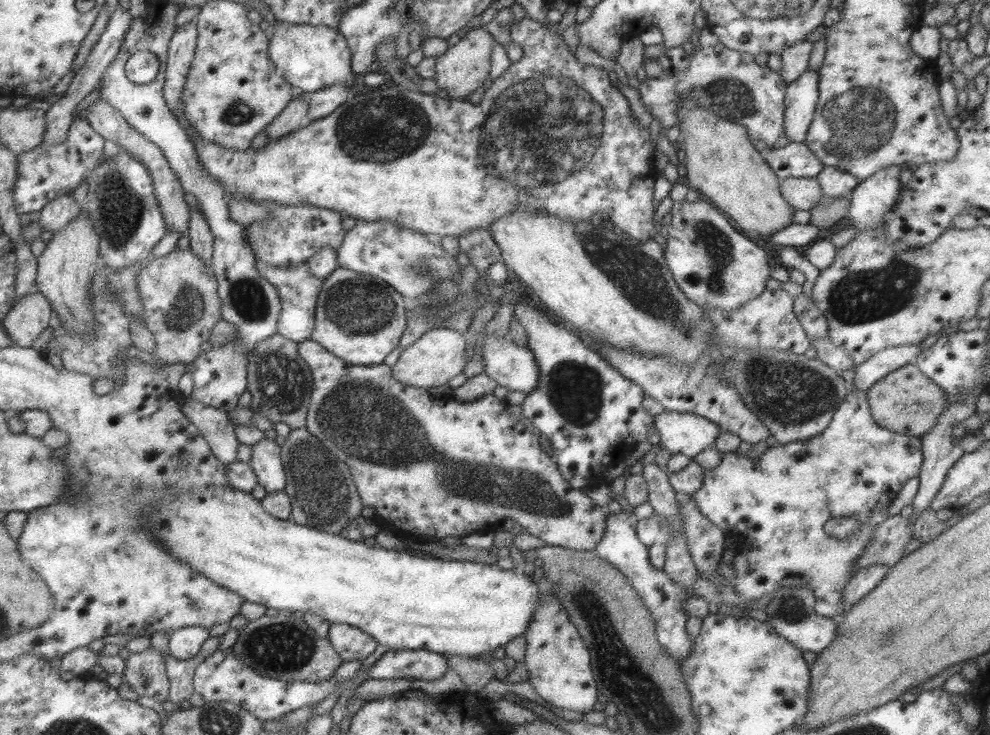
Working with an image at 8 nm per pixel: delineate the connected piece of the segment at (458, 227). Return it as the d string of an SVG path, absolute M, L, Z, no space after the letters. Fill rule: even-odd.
M524 16L519 22L510 25L509 37L511 41L523 48L523 55L518 62L510 63L507 70L501 74L501 77L492 80L491 86L485 90L485 94L476 106L469 104L468 101L451 100L433 93L419 93L417 90L403 89L390 83L377 88L357 88L357 92L349 94L345 103L337 106L327 116L312 120L305 126L299 127L299 130L291 131L285 136L273 140L269 139L265 146L258 149L247 147L245 150L237 150L203 139L194 130L194 126L186 119L184 112L181 110L182 104L179 100L181 99L181 90L185 85L187 72L196 48L197 20L195 19L176 28L173 37L169 40L162 94L167 109L181 125L185 136L193 143L201 167L209 173L209 177L222 184L225 201L227 201L227 197L234 196L234 198L243 198L253 202L273 202L281 206L286 204L310 204L317 208L333 210L343 217L351 216L354 219L366 221L388 220L423 234L436 234L441 237L457 236L458 238L460 234L473 229L488 230L488 226L493 220L514 211L519 205L525 205L531 207L534 211L548 212L562 221L565 219L589 221L589 217L597 213L600 215L601 220L611 220L613 226L617 226L622 230L624 237L634 239L640 243L653 238L655 230L653 214L656 206L653 200L653 181L660 174L659 171L655 171L655 166L653 166L654 161L657 160L654 156L656 151L651 151L648 127L638 123L637 115L630 110L629 102L625 99L623 91L620 87L610 86L606 70L594 68L593 66L583 66L577 62L574 54L569 51L563 42L562 36L557 35L557 33L549 33L543 23Z

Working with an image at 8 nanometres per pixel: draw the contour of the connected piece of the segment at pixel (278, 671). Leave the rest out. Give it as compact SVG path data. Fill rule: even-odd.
M279 611L276 616L261 615L248 621L239 631L239 636L231 649L231 654L243 664L252 668L262 677L279 680L317 682L333 677L333 672L341 666L341 657L337 656L327 638L319 638L309 628L300 615Z

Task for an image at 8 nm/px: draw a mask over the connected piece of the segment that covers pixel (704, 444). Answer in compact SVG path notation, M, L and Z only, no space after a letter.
M661 411L652 417L663 449L670 454L693 458L701 450L711 447L721 429L702 416L690 412Z

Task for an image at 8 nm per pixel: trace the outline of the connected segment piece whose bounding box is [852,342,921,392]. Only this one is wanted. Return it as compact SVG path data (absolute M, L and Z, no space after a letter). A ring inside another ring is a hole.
M920 343L883 349L858 364L853 368L852 384L854 390L866 392L873 383L883 378L888 372L913 362L919 352Z

